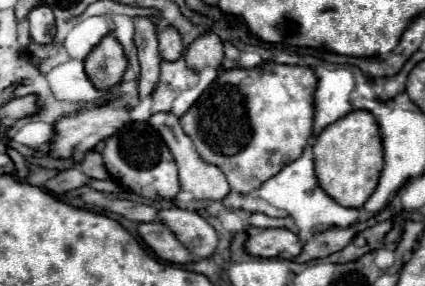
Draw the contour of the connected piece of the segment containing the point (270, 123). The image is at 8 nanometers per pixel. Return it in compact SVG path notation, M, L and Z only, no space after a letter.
M272 61L262 63L258 67L252 67L252 69L240 69L240 67L236 67L236 69L220 71L220 75L204 91L204 95L200 95L198 101L182 115L182 127L184 127L186 135L192 137L192 141L196 145L198 153L202 155L202 159L208 161L208 163L216 163L224 171L224 175L228 177L230 187L234 191L238 191L238 193L250 193L256 187L260 187L264 181L268 181L270 177L274 177L284 165L290 165L292 161L296 161L302 155L302 151L304 151L304 147L308 143L308 137L312 133L312 125L314 125L314 91L316 91L316 83L318 83L318 79L316 79L316 75L314 75L314 71L310 67L302 67L302 65L280 65L280 63L272 63Z

